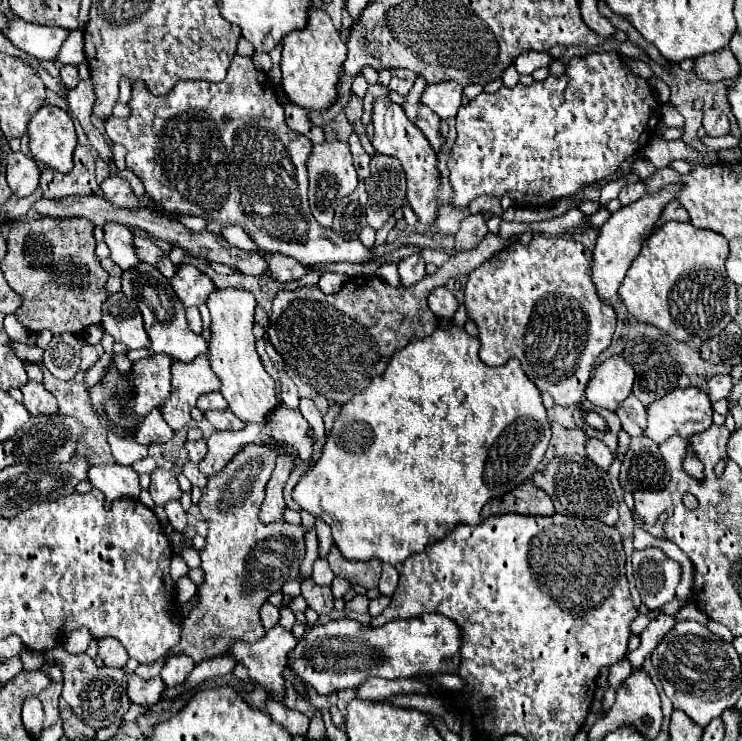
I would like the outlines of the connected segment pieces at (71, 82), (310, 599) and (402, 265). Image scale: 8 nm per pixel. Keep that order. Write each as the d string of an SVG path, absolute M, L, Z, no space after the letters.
M63 66L61 68L61 80L65 84L65 88L73 90L79 84L79 74L77 74L77 66Z
M305 580L301 584L301 596L317 614L329 614L333 610L333 594L327 586L319 586L313 580Z
M421 254L407 256L407 258L399 260L397 266L399 266L401 286L413 286L425 276L425 260L421 258Z

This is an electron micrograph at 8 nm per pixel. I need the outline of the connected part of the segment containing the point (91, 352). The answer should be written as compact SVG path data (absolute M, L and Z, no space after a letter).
M85 344L83 350L81 350L81 370L89 370L99 360L101 354L103 354L103 346L101 344L95 344L95 346Z

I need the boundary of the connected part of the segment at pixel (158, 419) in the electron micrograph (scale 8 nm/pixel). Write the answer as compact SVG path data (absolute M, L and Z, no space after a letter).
M155 408L153 412L149 412L149 416L145 416L145 420L139 424L135 440L139 444L161 444L173 438L173 430L165 424L161 412Z

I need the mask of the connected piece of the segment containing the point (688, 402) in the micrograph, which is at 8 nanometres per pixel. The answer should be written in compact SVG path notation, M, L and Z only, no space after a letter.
M693 386L691 388L677 388L647 406L647 426L643 428L643 436L651 438L657 444L665 442L669 436L675 436L675 434L681 438L691 438L693 434L707 430L713 424L711 418L713 418L713 408L711 408L705 392L701 392Z

